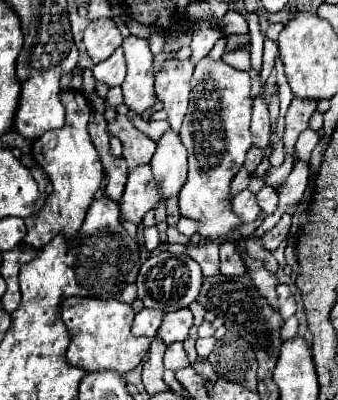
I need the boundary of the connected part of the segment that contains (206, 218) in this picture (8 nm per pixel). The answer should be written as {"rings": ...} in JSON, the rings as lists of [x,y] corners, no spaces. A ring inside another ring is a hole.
{"rings":[[[204,57],[196,63],[194,75],[192,75],[192,91],[190,91],[190,109],[184,117],[180,139],[188,149],[190,157],[190,169],[188,179],[180,191],[180,215],[198,221],[198,233],[204,239],[224,239],[228,237],[240,257],[246,263],[246,273],[252,281],[252,285],[266,297],[272,309],[278,311],[278,295],[276,285],[278,277],[270,273],[260,259],[252,259],[244,247],[244,235],[238,235],[236,229],[242,225],[242,221],[232,211],[230,201],[230,183],[240,171],[246,153],[252,145],[250,135],[250,115],[252,115],[252,97],[250,97],[250,75],[246,71],[238,71],[230,65],[226,65],[222,59],[214,61],[210,57]]]}

